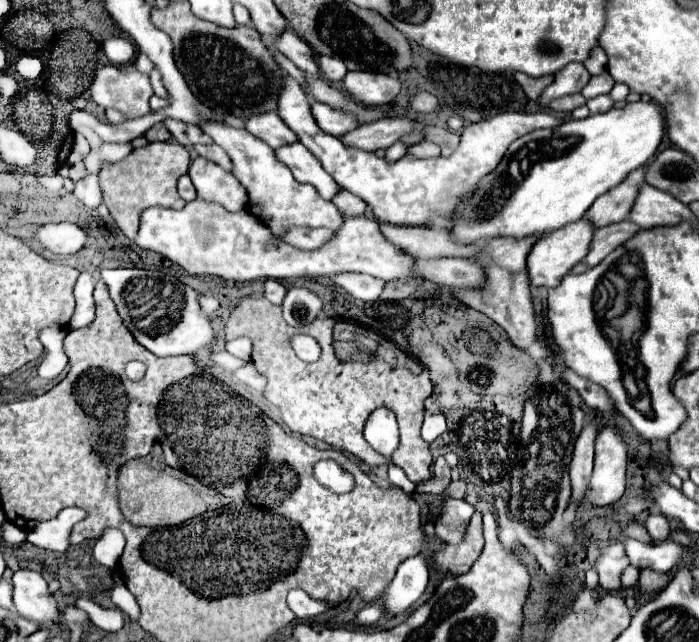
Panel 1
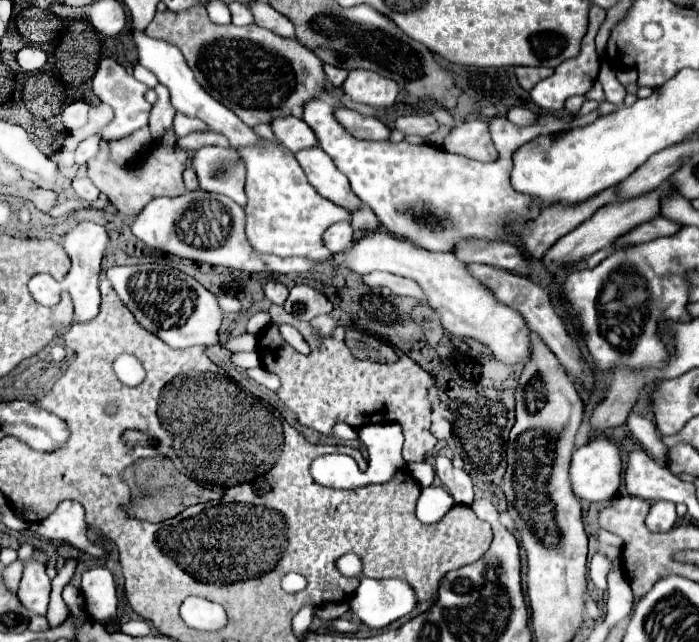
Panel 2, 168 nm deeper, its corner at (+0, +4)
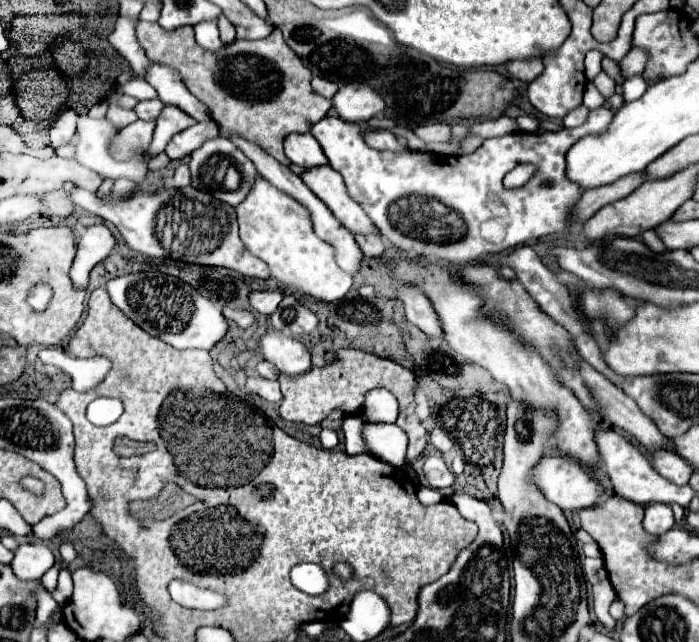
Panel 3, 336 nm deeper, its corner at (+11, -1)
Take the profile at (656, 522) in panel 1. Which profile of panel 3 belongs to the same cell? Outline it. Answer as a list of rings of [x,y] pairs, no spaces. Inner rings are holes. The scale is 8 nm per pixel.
[[[649,505],[645,509],[643,527],[647,533],[661,535],[661,533],[669,531],[673,527],[673,523],[675,523],[675,519],[673,519],[673,511],[669,505]]]

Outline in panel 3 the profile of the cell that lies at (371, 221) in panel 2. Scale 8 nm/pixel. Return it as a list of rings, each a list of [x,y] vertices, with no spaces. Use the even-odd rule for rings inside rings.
[[[355,235],[355,241],[361,247],[361,251],[365,253],[365,257],[379,259],[385,251],[385,243],[381,241],[379,235]]]

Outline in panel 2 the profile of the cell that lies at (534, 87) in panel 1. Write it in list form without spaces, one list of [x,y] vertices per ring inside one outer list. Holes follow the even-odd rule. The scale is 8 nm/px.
[[[518,66],[516,68],[516,78],[518,78],[518,84],[524,88],[524,90],[530,90],[534,88],[540,80],[552,76],[552,68],[544,68],[544,66],[538,66],[538,68],[524,68],[524,66]]]

